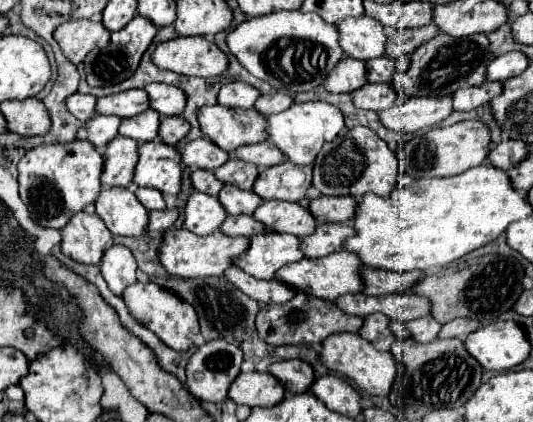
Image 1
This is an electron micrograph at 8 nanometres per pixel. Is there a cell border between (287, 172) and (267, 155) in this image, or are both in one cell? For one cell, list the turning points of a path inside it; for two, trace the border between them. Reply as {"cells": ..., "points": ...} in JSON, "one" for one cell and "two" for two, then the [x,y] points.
{"cells":"two","points":[[260,171],[267,169],[268,167],[273,167],[274,165],[279,165],[280,163],[283,163],[286,159]]}

